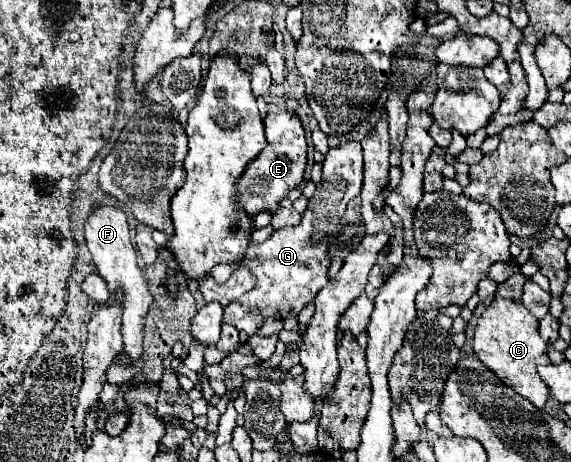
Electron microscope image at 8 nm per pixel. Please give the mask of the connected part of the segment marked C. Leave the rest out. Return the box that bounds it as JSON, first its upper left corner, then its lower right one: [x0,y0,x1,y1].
[474,299,550,409]

